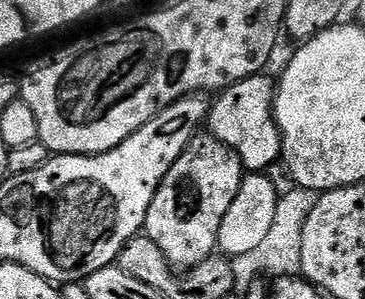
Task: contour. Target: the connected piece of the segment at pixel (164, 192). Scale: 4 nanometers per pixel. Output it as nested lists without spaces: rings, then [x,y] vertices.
[[[206,131],[194,136],[180,159],[172,163],[148,207],[144,233],[160,247],[175,270],[191,269],[215,256],[220,223],[224,223],[224,215],[228,215],[228,207],[240,191],[243,176],[238,156]]]

